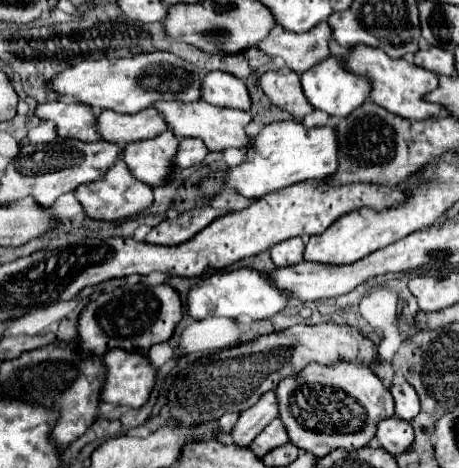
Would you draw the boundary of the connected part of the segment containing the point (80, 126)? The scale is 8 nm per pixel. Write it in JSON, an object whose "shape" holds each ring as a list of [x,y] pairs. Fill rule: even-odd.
{"shape":[[[52,101],[36,107],[40,119],[50,119],[58,127],[60,137],[74,137],[80,141],[102,141],[96,129],[96,111],[78,101]]]}

